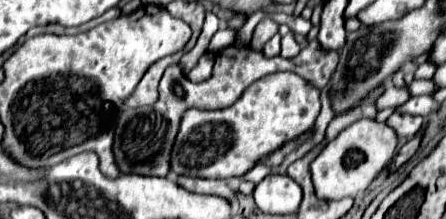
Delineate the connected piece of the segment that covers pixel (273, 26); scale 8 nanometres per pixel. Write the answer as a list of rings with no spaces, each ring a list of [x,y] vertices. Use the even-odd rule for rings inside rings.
[[[263,18],[257,26],[255,26],[255,32],[253,32],[253,38],[251,38],[251,46],[255,46],[255,50],[261,50],[263,44],[277,32],[277,22],[273,22],[271,18]]]

